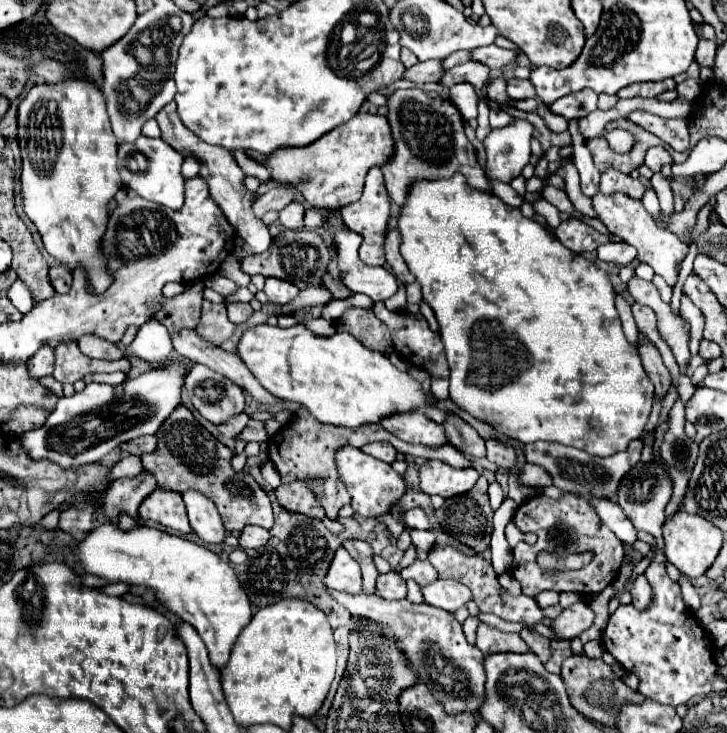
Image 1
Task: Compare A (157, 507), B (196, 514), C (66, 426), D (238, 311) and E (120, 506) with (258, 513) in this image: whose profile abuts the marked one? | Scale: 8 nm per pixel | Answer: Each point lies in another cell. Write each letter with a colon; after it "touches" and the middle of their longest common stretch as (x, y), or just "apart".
A: touches (170, 489)
B: touches (213, 504)
C: touches (159, 428)
D: apart
E: touches (153, 476)

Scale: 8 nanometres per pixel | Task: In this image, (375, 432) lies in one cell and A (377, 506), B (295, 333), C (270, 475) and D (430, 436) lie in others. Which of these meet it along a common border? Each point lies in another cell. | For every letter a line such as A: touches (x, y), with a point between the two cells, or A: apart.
A: touches (338, 470)
B: touches (327, 423)
C: touches (276, 471)
D: touches (389, 432)

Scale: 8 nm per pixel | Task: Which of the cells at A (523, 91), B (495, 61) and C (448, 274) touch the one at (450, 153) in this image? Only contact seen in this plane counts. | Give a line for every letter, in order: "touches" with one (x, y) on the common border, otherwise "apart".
A: apart
B: apart
C: touches (446, 178)

